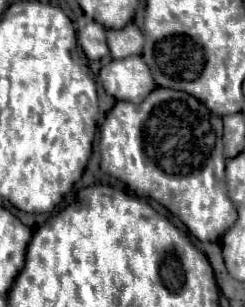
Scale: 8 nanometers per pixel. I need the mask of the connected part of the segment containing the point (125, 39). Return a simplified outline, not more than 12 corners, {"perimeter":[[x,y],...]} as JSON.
{"perimeter":[[135,23],[107,29],[115,59],[141,55],[145,37]]}

